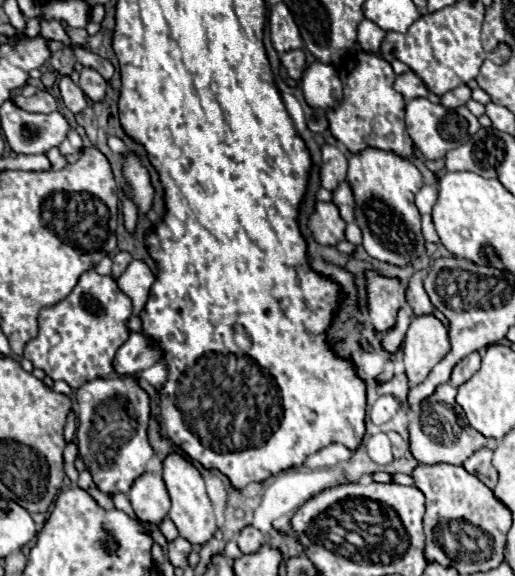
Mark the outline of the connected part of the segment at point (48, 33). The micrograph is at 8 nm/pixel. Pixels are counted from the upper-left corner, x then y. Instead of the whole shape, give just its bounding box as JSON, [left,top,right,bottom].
[40,18,72,46]

